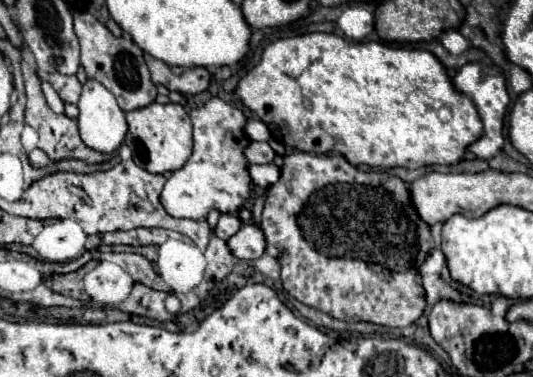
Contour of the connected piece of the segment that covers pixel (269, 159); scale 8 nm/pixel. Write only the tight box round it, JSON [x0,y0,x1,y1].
[246,142,276,164]

